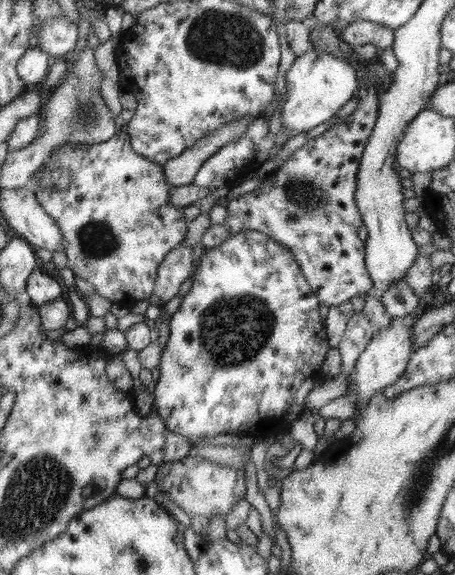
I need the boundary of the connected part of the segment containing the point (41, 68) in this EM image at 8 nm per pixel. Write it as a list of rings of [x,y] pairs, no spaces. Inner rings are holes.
[[[38,45],[30,47],[16,65],[17,75],[25,89],[42,85],[50,69],[49,56]]]

